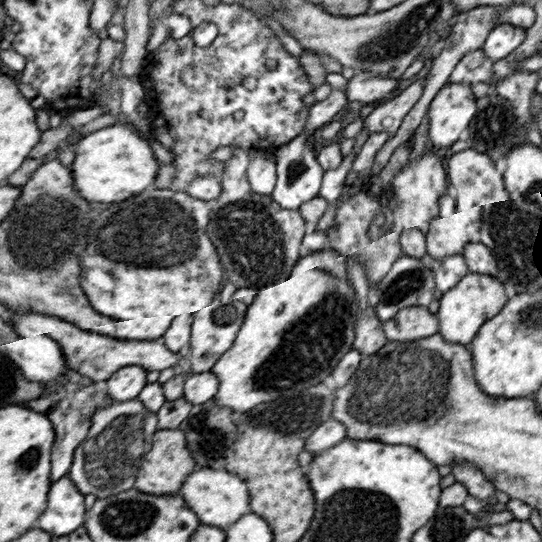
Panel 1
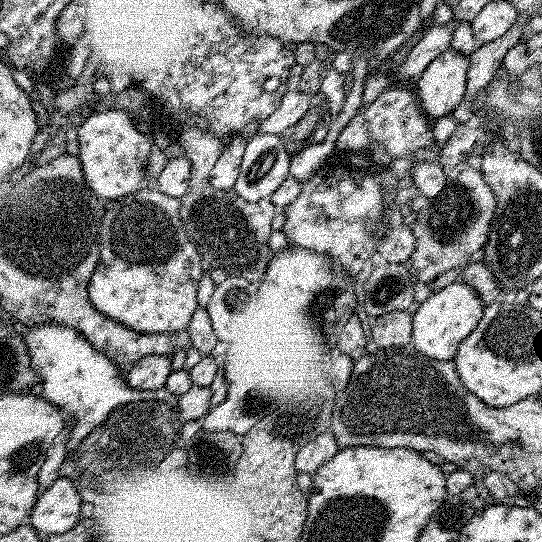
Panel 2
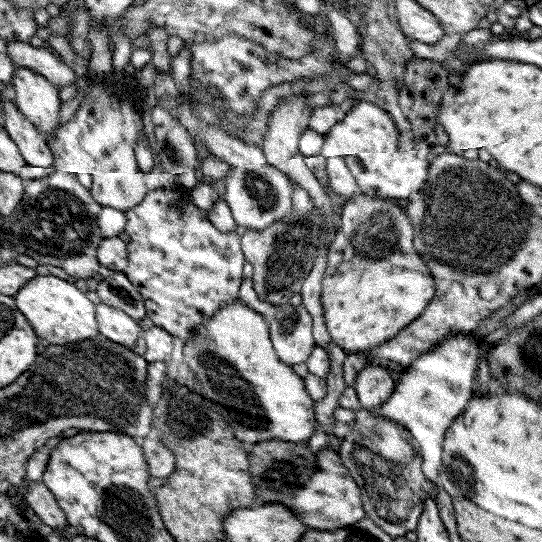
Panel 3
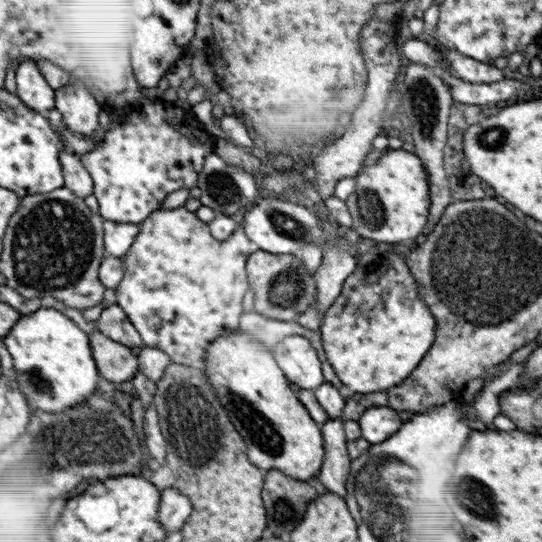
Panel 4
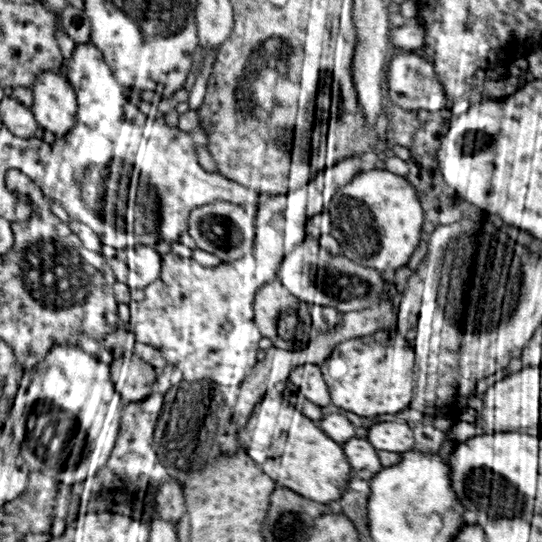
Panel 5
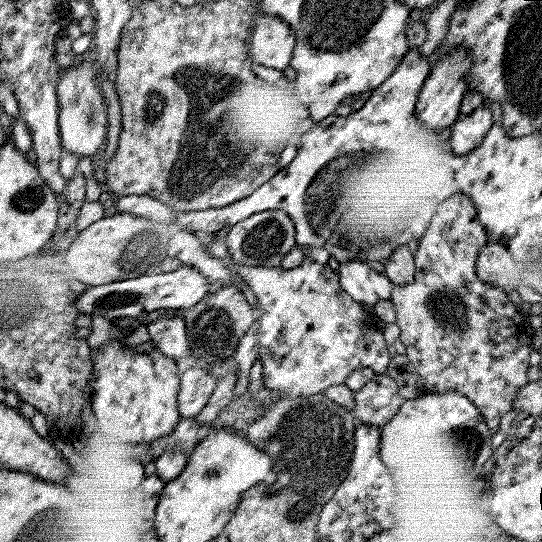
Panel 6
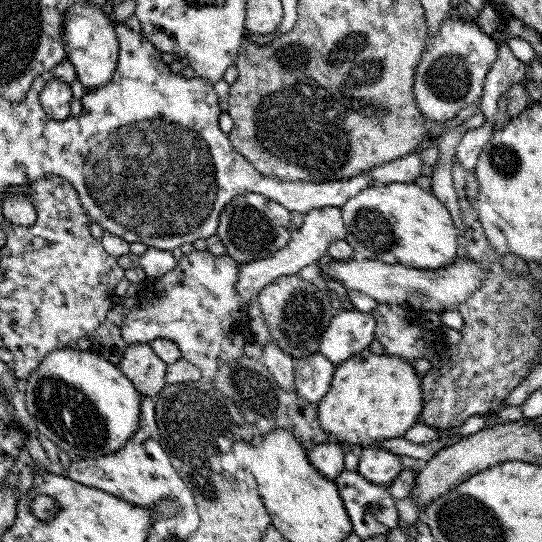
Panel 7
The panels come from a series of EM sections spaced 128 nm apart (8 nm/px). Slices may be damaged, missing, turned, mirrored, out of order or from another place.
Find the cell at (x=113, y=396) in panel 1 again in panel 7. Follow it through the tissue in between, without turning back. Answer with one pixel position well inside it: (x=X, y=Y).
(x=381, y=467)

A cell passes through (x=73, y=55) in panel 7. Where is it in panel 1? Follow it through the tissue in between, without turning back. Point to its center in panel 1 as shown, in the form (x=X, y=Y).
(x=451, y=110)

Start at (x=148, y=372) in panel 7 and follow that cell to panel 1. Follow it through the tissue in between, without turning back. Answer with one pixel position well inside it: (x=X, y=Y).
(x=415, y=323)

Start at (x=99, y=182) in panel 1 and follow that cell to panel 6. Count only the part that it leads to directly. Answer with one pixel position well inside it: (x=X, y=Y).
(x=115, y=249)

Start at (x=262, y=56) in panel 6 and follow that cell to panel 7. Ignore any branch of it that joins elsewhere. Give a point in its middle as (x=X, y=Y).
(x=264, y=8)

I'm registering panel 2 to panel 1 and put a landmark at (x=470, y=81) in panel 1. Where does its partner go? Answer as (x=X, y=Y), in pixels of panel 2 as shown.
(x=463, y=60)

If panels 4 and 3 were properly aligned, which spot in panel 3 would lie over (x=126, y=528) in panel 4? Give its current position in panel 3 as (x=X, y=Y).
(x=104, y=478)

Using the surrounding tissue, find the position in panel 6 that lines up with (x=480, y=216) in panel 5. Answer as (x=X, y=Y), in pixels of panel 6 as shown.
(x=14, y=258)

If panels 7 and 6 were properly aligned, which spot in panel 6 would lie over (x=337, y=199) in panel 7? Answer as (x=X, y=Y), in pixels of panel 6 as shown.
(x=172, y=227)

